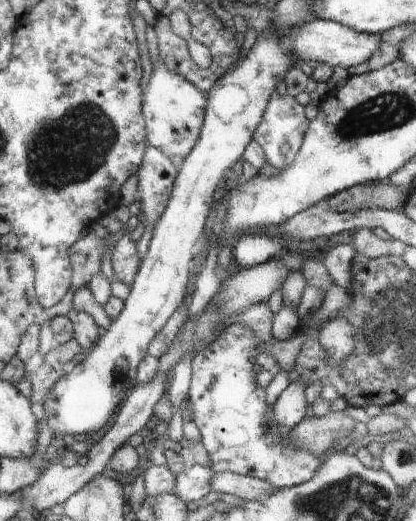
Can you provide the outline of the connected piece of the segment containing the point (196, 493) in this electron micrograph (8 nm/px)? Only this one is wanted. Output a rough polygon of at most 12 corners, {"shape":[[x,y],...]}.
{"shape":[[193,465],[175,477],[184,503],[213,492],[211,467]]}

